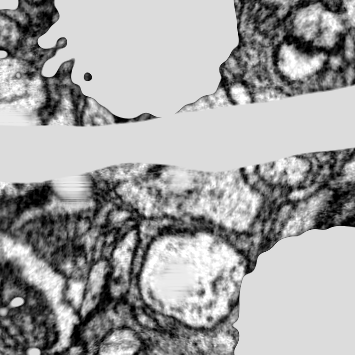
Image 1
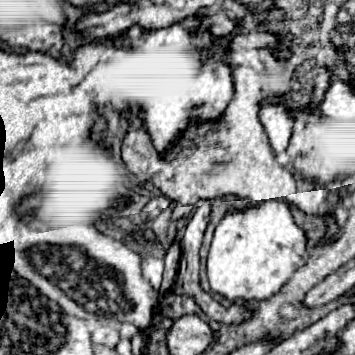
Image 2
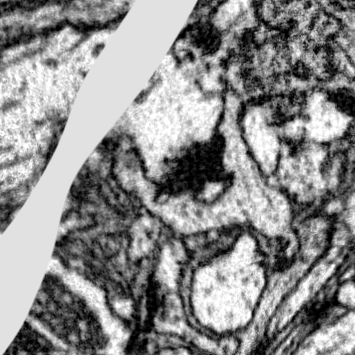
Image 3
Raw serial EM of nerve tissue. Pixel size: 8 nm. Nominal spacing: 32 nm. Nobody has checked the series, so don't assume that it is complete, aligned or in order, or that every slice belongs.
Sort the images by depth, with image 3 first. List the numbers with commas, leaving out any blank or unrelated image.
3, 2, 1

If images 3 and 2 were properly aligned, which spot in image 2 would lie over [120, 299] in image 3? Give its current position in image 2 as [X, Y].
[149, 264]

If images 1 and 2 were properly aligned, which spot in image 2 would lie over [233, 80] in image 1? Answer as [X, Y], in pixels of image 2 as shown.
[276, 114]

